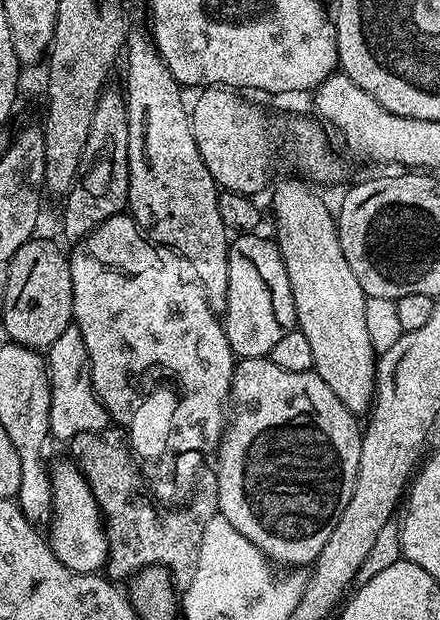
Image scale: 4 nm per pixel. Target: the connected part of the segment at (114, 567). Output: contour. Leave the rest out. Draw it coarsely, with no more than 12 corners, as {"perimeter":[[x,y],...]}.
{"perimeter":[[75,435],[67,449],[104,514],[121,583],[164,565],[184,591],[218,516],[202,468],[184,507],[147,496],[128,436]]}

